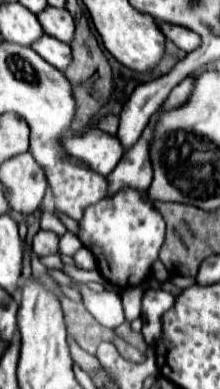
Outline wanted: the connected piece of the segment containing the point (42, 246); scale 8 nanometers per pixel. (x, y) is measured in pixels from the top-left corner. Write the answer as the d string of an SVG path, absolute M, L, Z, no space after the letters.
M39 230L33 238L33 252L37 256L49 256L49 254L57 254L59 250L59 236L53 232L45 232Z

